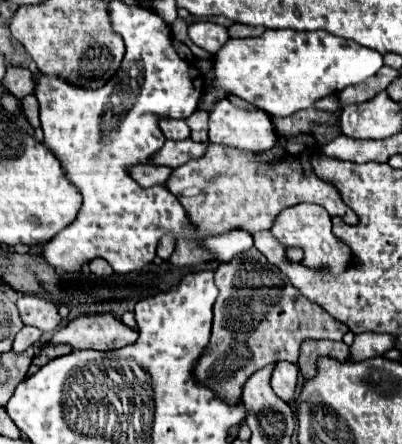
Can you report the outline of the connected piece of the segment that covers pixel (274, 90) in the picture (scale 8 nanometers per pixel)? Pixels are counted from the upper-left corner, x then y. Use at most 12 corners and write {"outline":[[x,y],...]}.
{"outline":[[323,30],[231,38],[197,110],[231,94],[289,116],[383,56]]}

